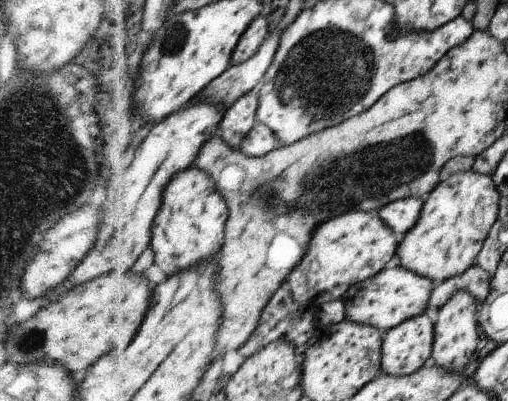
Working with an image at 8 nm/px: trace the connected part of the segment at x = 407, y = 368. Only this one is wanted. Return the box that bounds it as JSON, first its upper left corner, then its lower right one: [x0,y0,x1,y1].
[382,312,436,376]

